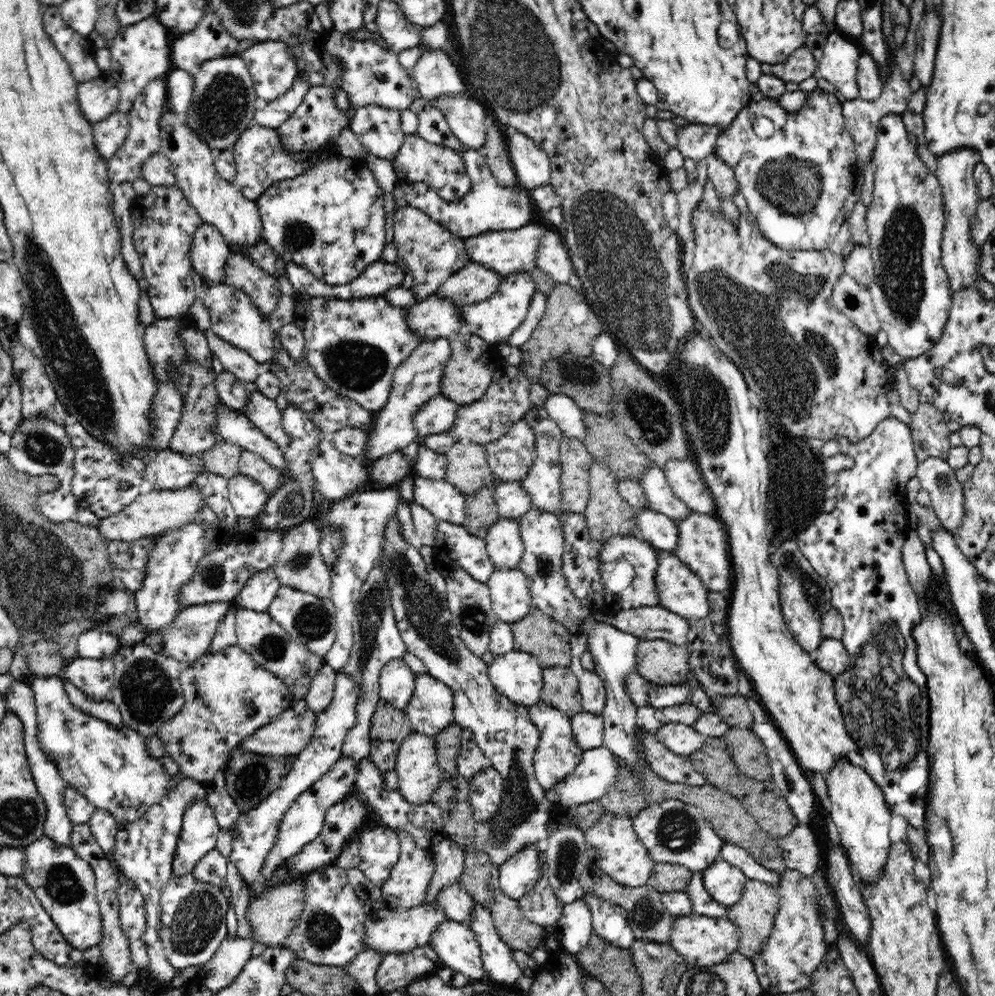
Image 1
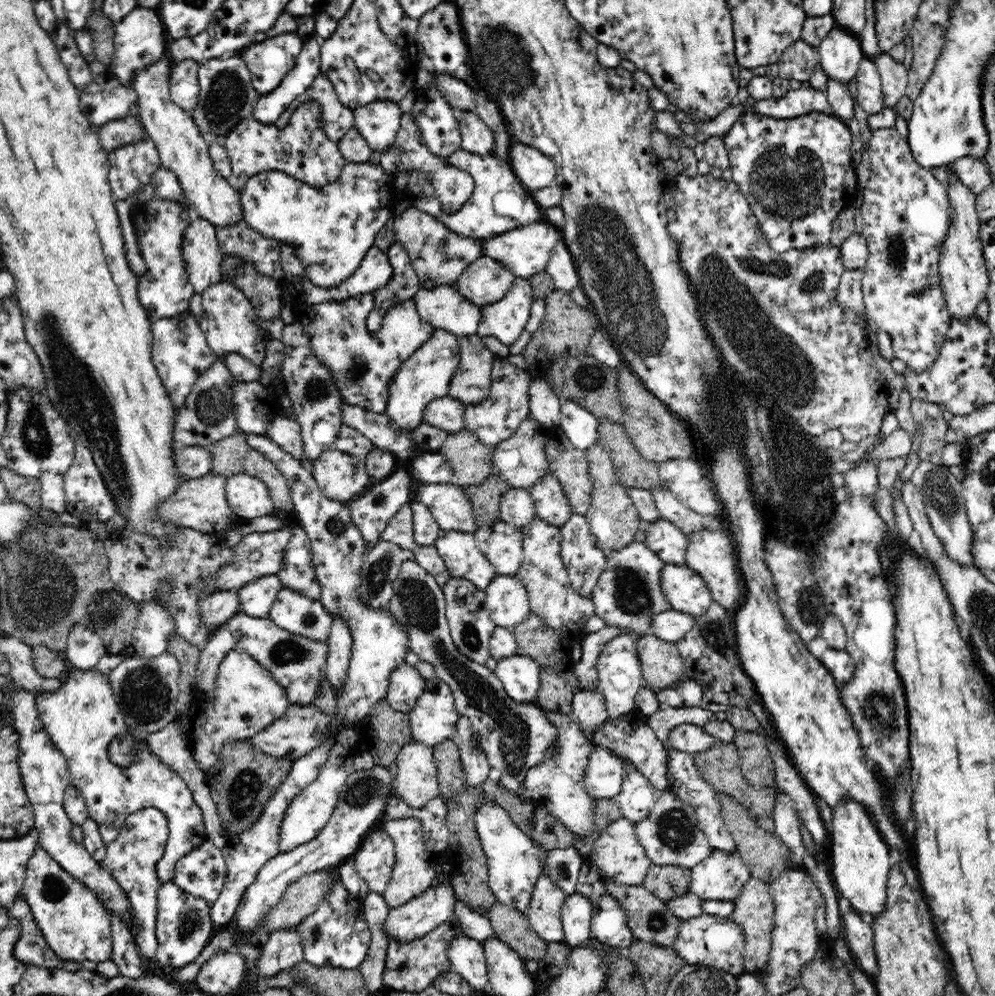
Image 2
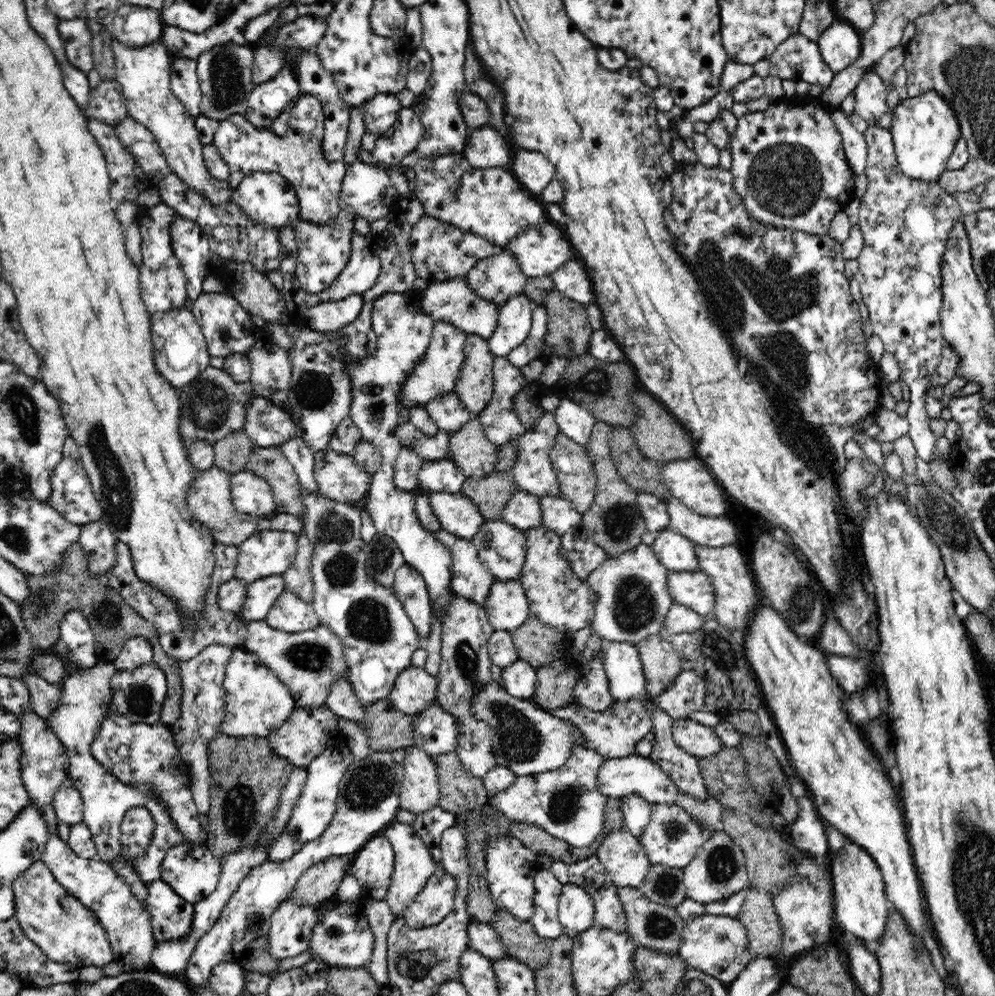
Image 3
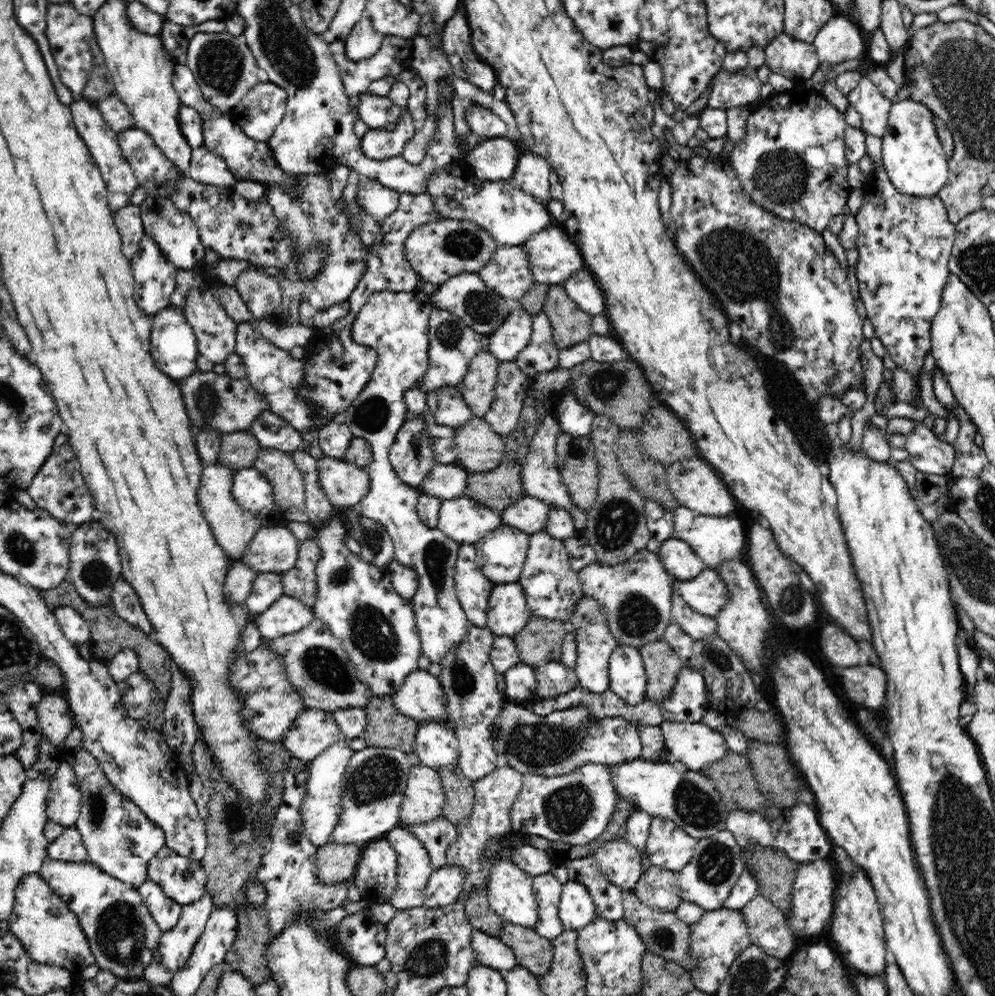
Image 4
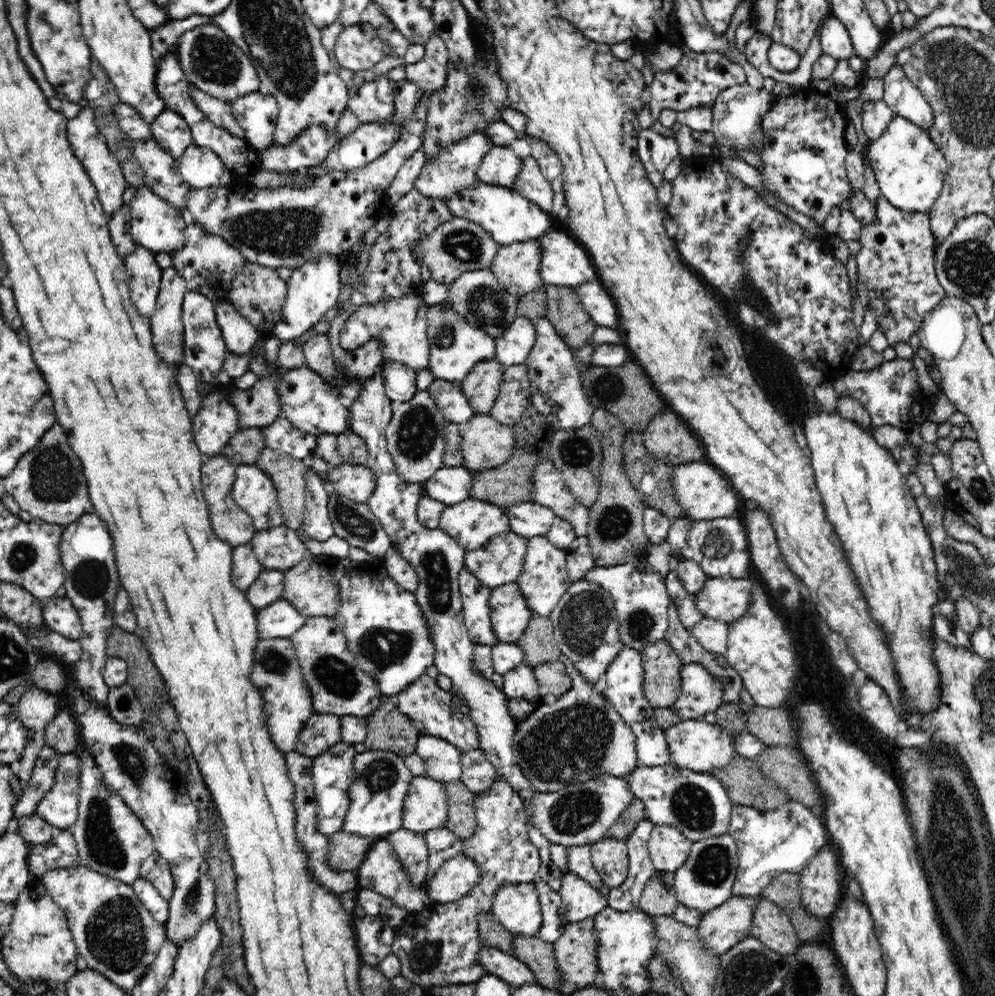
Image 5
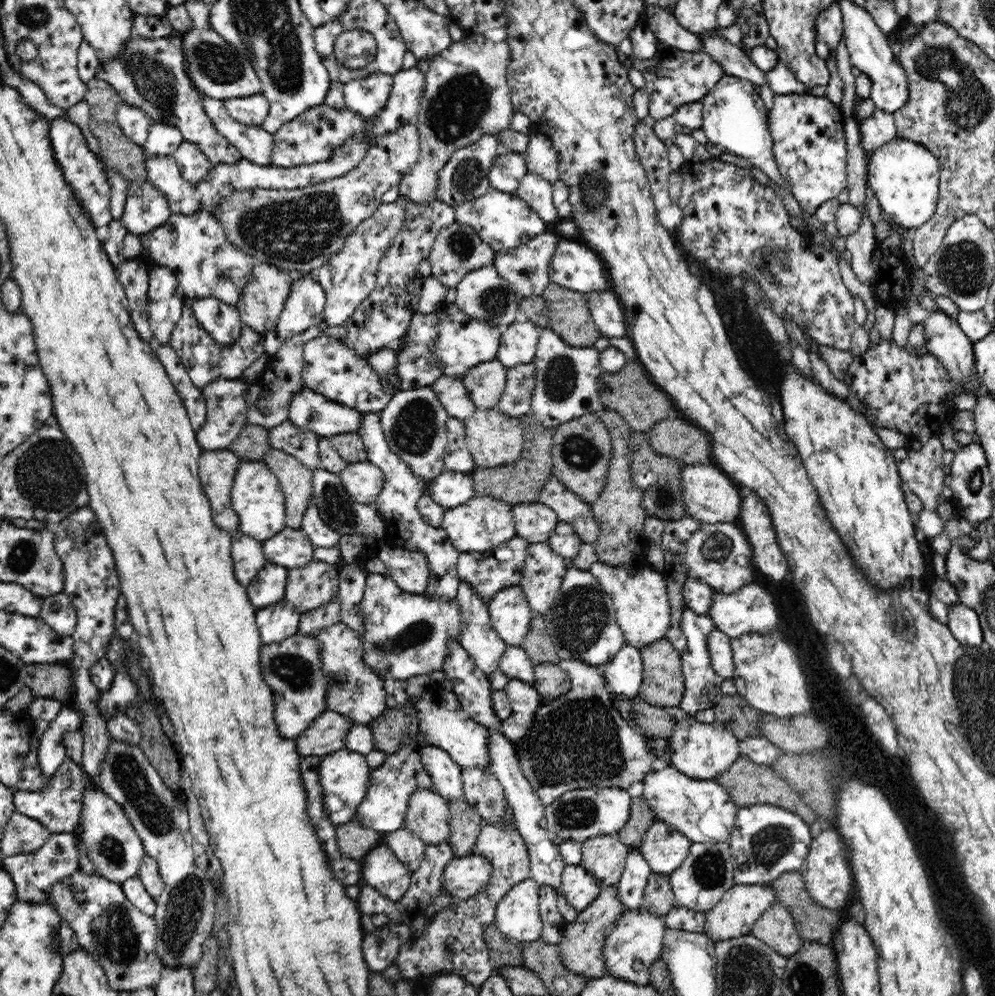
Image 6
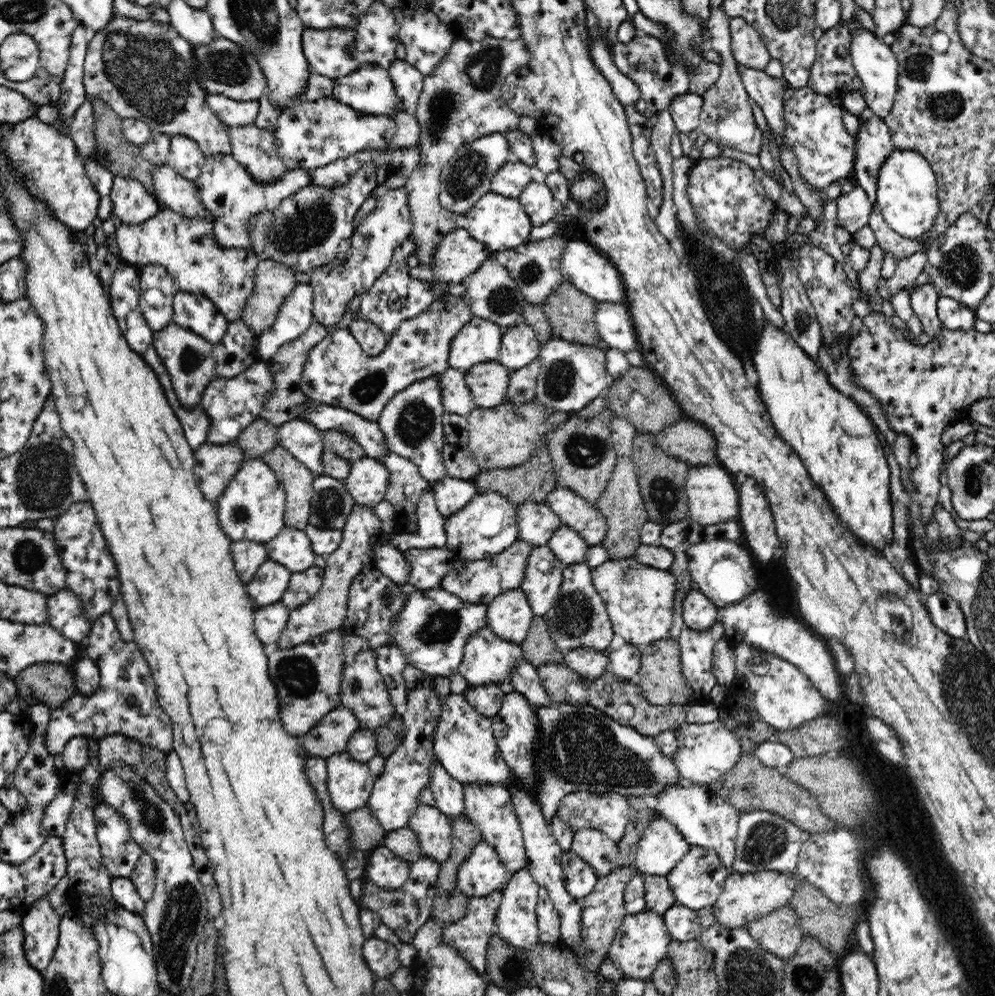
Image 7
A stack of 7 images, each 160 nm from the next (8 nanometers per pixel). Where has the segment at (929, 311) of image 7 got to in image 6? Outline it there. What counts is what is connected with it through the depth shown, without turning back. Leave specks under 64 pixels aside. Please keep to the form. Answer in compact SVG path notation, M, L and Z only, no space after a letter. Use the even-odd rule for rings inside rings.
M930 293L930 295L934 299L934 303L936 303L936 310L923 322L926 339L924 348L944 365L947 374L952 376L952 381L956 381L956 383L968 383L968 389L970 389L973 384L971 382L973 380L972 367L974 363L973 343L960 330L960 326L958 326L958 305L947 296L933 293Z

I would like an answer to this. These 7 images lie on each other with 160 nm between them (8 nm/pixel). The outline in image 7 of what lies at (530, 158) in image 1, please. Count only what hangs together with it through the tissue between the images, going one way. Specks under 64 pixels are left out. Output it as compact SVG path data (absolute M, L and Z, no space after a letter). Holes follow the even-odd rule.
M532 181L523 188L519 196L520 204L528 213L532 226L542 226L556 216L557 209L554 208L554 195L545 182Z

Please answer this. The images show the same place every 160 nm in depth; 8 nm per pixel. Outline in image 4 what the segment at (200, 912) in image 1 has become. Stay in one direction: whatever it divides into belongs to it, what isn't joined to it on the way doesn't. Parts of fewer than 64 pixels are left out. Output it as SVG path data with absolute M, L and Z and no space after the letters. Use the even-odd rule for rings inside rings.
M144 882L137 887L137 891L145 900L152 918L163 931L170 930L178 922L183 905L166 896L158 883Z

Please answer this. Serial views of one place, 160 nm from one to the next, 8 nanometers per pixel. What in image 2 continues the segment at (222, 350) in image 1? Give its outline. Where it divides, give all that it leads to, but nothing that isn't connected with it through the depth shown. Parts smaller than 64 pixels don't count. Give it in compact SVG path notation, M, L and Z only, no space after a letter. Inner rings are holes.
M238 354L224 355L224 364L217 361L211 368L202 372L194 387L180 407L177 407L173 442L176 447L192 447L215 443L237 431L234 412L234 386L236 383L250 383L260 380L260 366Z

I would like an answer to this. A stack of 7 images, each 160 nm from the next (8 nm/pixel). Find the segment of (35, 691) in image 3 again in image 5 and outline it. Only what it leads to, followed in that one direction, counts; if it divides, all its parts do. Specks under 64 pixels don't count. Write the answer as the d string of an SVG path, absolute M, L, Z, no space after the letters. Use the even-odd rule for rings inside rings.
M58 711L52 722L46 727L46 744L62 755L74 753L78 746L82 745L78 731L74 717L69 713Z

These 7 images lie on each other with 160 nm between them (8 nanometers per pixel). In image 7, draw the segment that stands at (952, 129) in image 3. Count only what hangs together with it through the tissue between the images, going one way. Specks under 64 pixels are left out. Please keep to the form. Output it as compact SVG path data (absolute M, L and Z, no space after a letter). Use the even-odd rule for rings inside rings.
M895 149L879 169L876 203L884 221L900 236L920 239L939 215L937 180L932 167L918 152Z

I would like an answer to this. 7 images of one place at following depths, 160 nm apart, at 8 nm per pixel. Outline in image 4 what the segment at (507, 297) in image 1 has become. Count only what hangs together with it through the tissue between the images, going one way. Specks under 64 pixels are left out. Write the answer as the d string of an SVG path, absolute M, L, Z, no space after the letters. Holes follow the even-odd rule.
M514 305L508 320L489 337L489 353L500 363L516 362L533 334L533 316L522 306Z

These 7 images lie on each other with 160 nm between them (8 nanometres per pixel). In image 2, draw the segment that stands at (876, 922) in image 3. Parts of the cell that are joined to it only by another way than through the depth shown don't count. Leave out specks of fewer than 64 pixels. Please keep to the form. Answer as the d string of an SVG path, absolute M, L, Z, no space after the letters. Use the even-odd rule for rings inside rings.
M856 801L836 806L832 810L832 842L829 846L828 859L832 862L831 879L837 896L846 899L856 915L873 924L881 915L887 901L887 884L891 866L889 852L882 840L876 824L865 809Z

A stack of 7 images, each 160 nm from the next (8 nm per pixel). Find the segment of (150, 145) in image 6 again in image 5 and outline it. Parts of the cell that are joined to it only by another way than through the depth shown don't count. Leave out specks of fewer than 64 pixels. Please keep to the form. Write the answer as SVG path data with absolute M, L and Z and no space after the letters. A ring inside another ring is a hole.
M162 110L151 125L151 138L170 156L179 159L182 152L192 144L192 133L180 114Z

